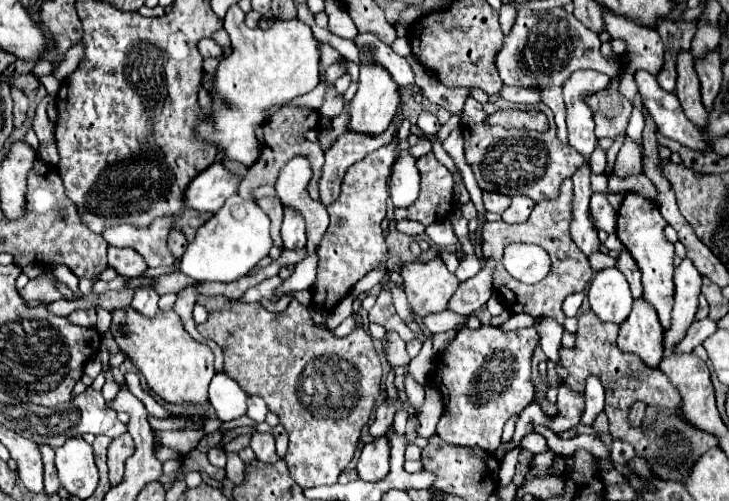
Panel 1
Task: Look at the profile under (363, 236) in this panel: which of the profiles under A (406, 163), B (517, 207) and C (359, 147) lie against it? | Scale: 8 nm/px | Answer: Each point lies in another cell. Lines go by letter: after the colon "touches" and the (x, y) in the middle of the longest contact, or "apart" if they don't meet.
A: touches (390, 173)
B: apart
C: touches (349, 167)

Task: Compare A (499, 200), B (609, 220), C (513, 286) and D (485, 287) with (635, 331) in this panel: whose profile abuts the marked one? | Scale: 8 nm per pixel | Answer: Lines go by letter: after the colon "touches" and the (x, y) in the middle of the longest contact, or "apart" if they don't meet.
A: apart
B: apart
C: apart
D: apart

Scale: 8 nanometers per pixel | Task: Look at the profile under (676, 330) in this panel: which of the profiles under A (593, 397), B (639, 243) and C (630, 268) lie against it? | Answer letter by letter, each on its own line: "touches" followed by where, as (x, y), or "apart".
A: apart
B: touches (672, 298)
C: apart

